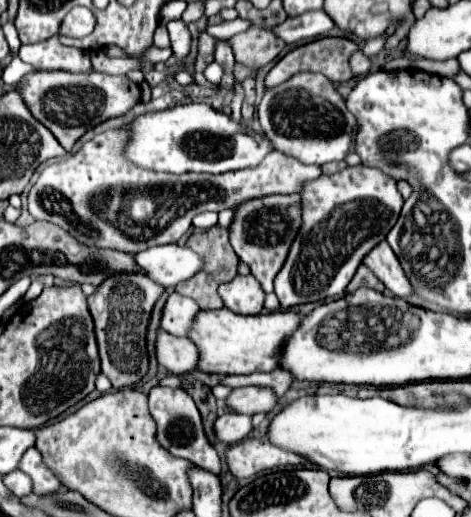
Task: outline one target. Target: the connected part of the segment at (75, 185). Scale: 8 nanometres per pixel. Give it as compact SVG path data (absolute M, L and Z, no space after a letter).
M110 130L94 136L90 142L86 142L76 154L48 166L38 182L32 186L28 194L28 212L36 220L52 222L64 230L68 230L70 236L74 236L78 242L86 246L96 248L110 248L110 250L122 250L122 252L142 252L152 246L160 244L174 244L178 242L192 226L192 218L198 212L212 210L220 212L224 208L232 208L248 198L260 198L268 194L294 194L302 192L304 184L308 180L316 180L322 176L320 166L308 166L300 160L286 156L278 150L272 150L256 168L236 170L236 172L224 172L224 174L166 174L166 172L152 172L146 168L136 168L126 156L124 148L130 140L128 130Z

